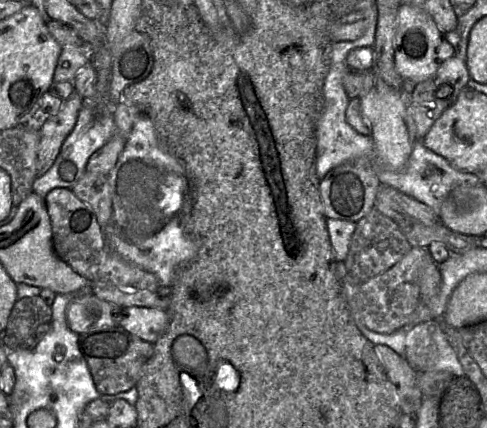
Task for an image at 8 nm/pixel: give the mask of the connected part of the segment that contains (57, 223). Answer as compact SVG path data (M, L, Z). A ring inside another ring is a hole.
M54 188L44 198L51 221L52 242L55 254L76 273L89 281L95 279L105 236L97 216L87 203L81 201L70 189Z

